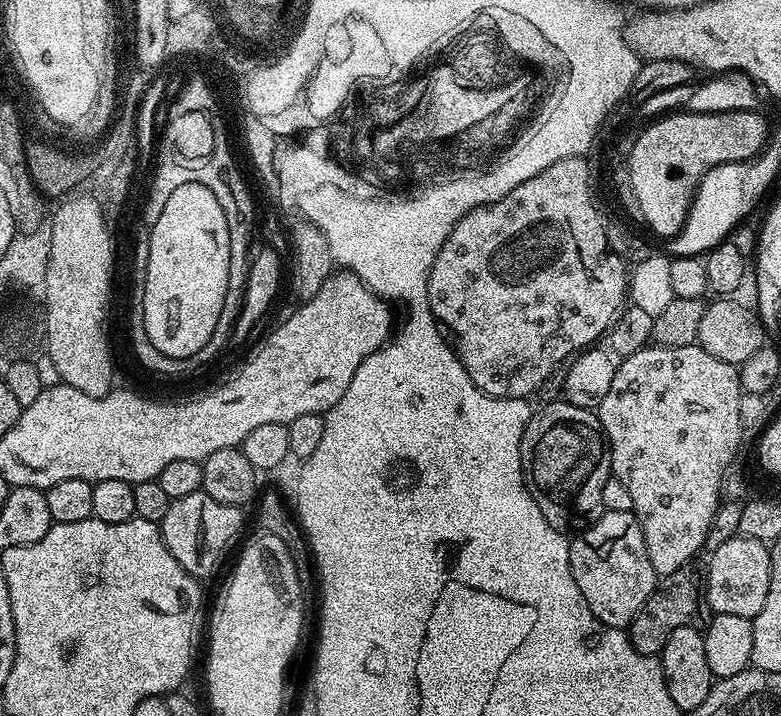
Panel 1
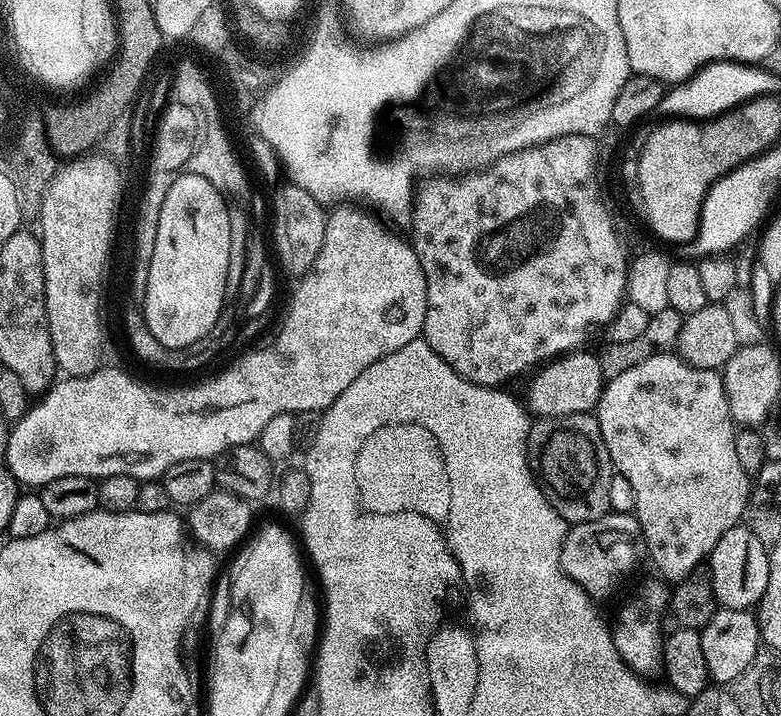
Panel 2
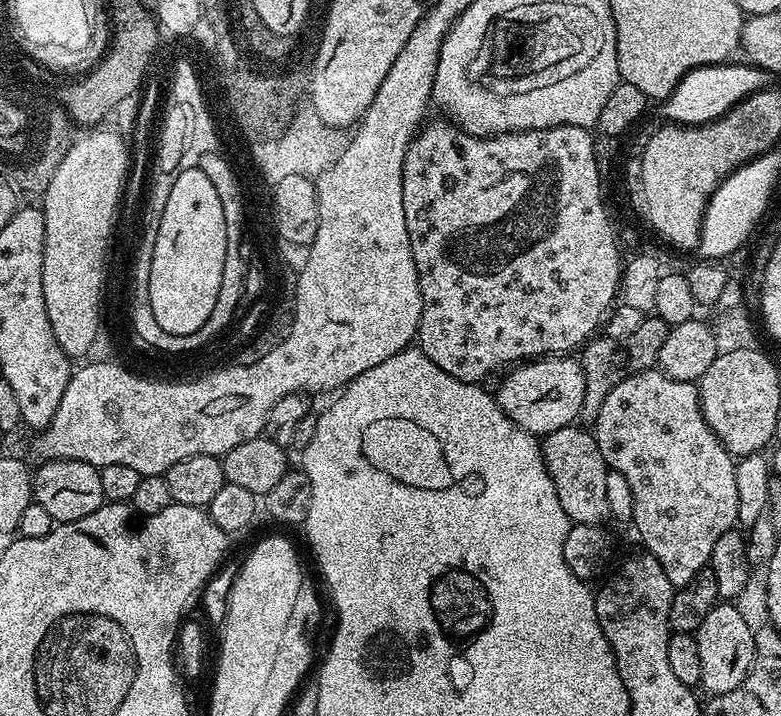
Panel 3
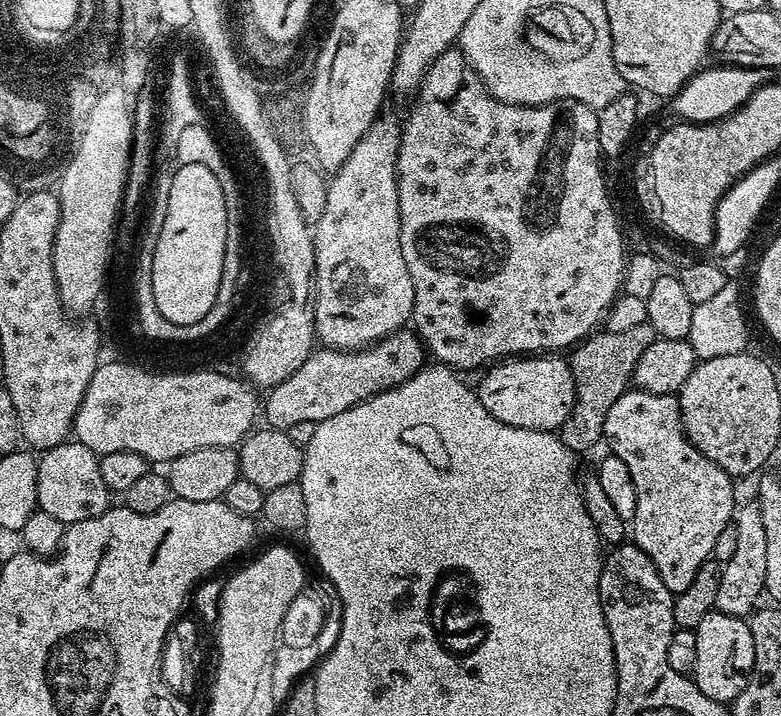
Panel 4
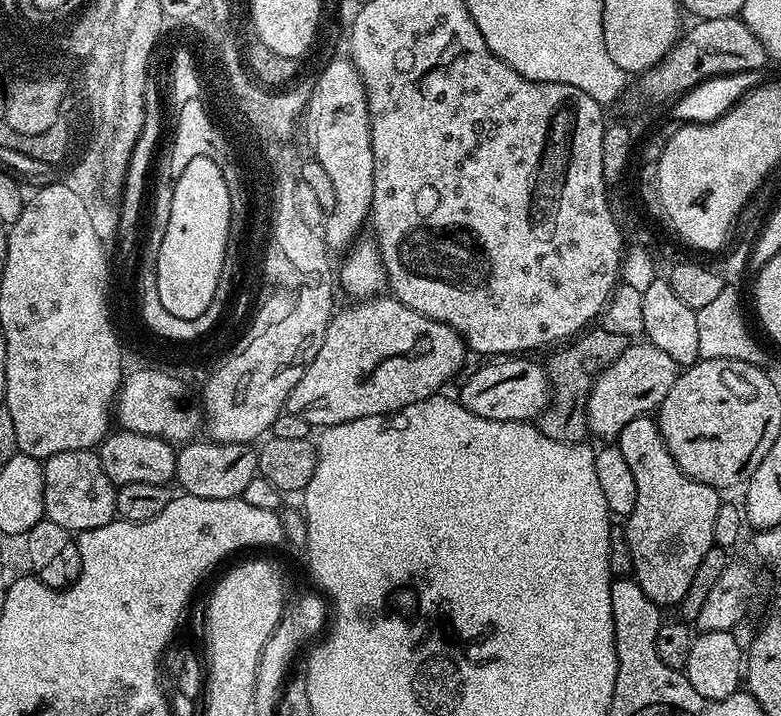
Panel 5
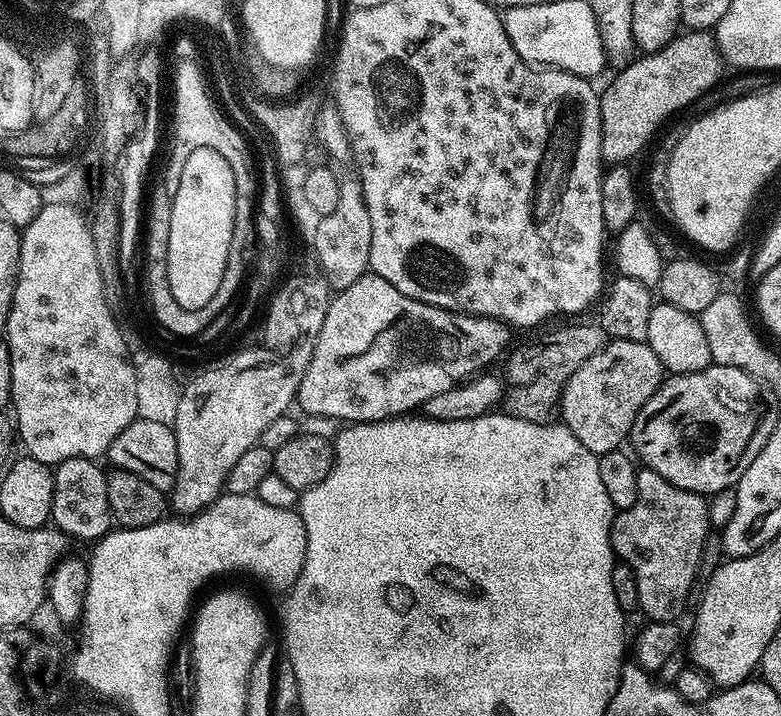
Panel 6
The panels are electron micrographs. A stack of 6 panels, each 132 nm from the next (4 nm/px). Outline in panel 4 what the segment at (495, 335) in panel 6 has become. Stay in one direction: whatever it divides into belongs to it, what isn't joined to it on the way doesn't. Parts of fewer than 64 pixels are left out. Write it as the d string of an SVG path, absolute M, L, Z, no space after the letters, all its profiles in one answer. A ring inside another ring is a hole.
M412 330L393 332L367 348L341 350L321 347L290 374L281 384L275 384L267 393L268 401L263 401L262 416L267 427L286 430L297 422L319 424L334 414L342 414L350 406L360 404L371 396L377 396L388 388L406 382L415 372L425 367L426 349L419 336Z

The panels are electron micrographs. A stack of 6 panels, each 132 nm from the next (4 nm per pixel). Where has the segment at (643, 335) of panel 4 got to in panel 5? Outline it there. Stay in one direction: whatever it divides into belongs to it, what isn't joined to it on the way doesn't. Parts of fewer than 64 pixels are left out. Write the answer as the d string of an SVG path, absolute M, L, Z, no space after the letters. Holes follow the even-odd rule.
M596 326L561 347L565 348L553 358L552 368L550 364L550 403L534 421L546 438L563 444L582 444L589 439L588 399L592 383L628 349L629 343L629 337L610 334L604 327Z

